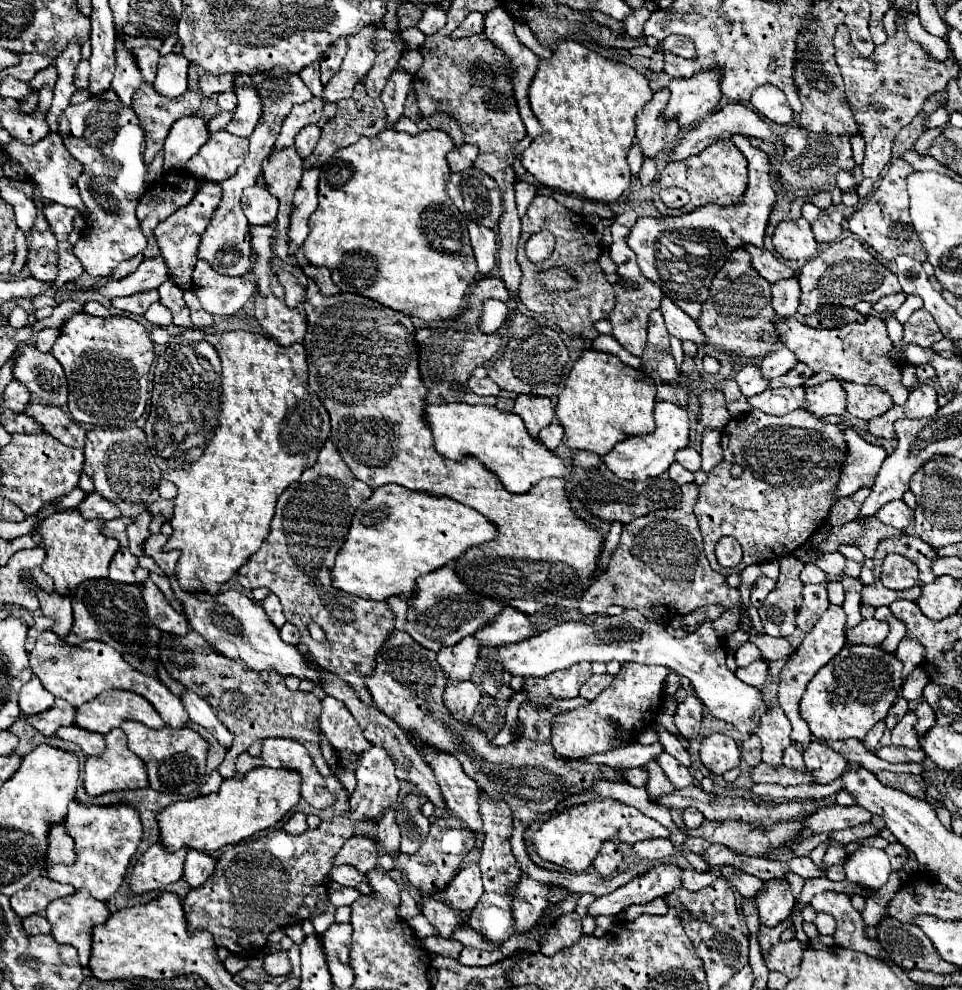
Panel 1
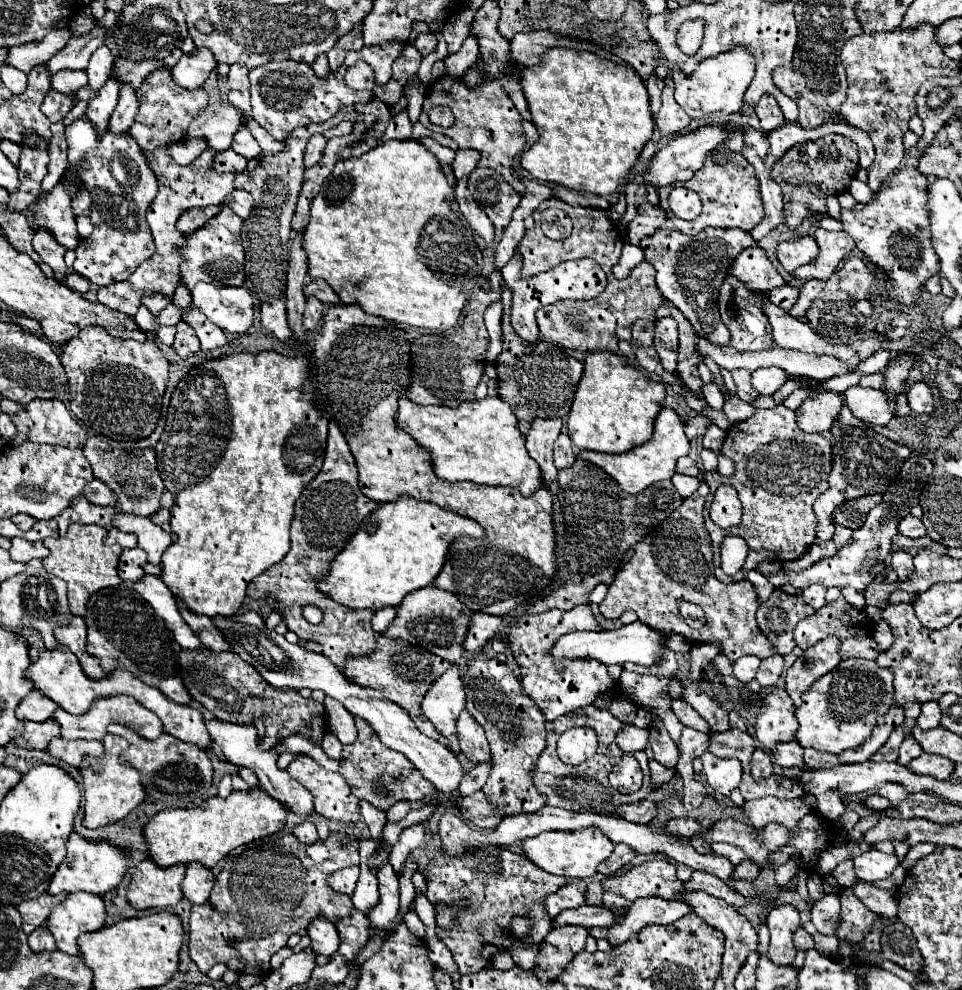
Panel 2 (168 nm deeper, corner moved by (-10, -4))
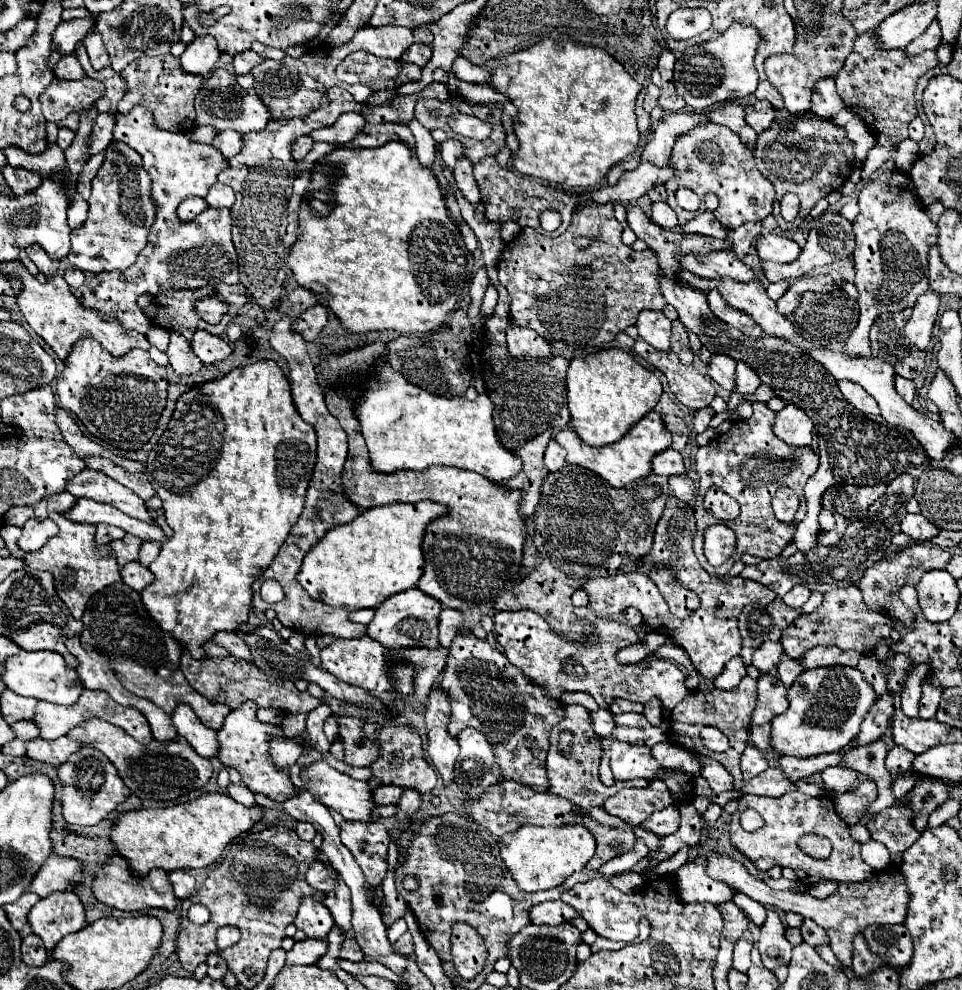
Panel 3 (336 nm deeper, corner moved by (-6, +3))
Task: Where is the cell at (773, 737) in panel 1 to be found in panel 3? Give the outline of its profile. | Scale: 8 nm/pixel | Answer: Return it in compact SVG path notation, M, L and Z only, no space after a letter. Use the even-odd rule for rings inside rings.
M762 675L758 679L758 703L752 713L752 725L766 725L772 723L772 719L778 713L784 713L788 709L786 699L786 687L778 677L774 675Z

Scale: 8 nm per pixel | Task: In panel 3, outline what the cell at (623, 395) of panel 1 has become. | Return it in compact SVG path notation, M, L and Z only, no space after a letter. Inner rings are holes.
M620 347L602 349L586 357L574 357L568 369L568 409L576 435L594 447L620 441L634 423L652 411L662 395L658 375L646 369Z

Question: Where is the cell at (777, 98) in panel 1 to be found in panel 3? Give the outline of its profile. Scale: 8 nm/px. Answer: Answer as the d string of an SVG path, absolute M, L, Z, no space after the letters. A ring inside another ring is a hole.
M754 101L746 109L746 121L756 131L762 133L774 123L774 107L768 101Z

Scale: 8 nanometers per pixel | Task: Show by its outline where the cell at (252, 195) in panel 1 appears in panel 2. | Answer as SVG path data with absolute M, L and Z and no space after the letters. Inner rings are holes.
M234 190L230 196L224 198L224 204L226 204L228 208L232 208L232 212L238 214L240 218L248 218L250 212L252 212L252 208L254 208L252 196L250 196L250 192L246 192L246 190Z

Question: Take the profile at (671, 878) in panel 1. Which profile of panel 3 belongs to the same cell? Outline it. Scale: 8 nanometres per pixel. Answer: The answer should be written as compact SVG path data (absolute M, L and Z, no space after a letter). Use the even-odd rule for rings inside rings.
M546 901L542 905L534 905L534 911L530 913L534 925L562 925L574 917L578 917L578 911L564 901Z

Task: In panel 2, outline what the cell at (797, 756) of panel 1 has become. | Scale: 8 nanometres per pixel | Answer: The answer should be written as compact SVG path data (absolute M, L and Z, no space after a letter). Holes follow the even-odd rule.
M796 740L776 744L770 752L774 756L774 764L784 766L784 768L800 768L804 762L802 760L802 748L796 744Z

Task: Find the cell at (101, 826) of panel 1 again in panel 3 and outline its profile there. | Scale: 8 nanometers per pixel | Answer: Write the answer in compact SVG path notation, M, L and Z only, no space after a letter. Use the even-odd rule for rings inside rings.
M50 855L46 865L34 877L30 891L38 893L40 897L48 897L54 891L72 891L84 877L82 861L76 857L56 857Z

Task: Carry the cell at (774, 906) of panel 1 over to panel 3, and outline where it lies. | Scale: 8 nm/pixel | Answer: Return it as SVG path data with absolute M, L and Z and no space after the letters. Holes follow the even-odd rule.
M768 909L768 917L762 925L758 949L760 949L760 955L762 955L762 965L770 971L778 969L780 965L790 963L792 945L784 937L784 931L786 931L786 927L784 927L778 911Z

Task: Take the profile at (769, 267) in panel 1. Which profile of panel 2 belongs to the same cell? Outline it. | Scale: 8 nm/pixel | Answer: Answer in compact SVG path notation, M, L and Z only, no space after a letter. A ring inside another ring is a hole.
M746 248L738 254L730 266L730 276L742 280L754 292L770 292L786 284L762 248Z

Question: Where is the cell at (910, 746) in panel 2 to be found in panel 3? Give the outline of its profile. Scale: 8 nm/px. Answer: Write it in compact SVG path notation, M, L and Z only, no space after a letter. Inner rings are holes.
M894 745L888 751L888 757L886 757L886 769L890 773L898 773L898 769L910 769L912 767L912 759L914 759L914 753L908 753L900 745Z

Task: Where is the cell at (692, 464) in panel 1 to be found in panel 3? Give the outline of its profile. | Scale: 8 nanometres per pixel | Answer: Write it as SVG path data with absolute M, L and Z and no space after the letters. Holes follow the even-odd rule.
M666 449L662 453L658 453L658 457L654 457L654 465L652 465L652 471L656 475L682 475L686 473L686 467L682 463L682 455L680 451L674 451L674 449Z

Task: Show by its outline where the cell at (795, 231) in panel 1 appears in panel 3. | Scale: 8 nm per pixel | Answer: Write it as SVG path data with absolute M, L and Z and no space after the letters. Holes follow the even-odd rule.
M766 233L756 239L756 251L762 261L774 261L774 263L790 263L798 259L798 253L802 251L800 245L784 235Z

